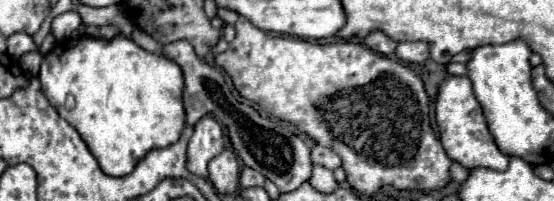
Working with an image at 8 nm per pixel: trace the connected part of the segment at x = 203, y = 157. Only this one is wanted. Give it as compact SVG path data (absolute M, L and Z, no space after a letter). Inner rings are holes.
M204 116L188 142L188 170L208 178L208 162L224 150L224 134L212 116Z

